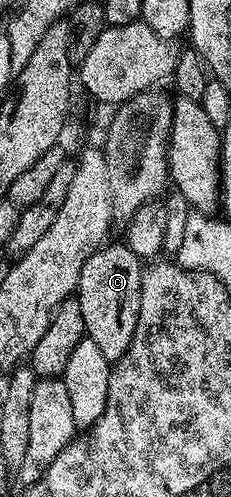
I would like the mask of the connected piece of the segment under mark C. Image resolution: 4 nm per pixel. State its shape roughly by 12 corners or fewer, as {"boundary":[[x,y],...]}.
{"boundary":[[97,248],[76,299],[86,336],[119,360],[140,314],[143,261]]}

